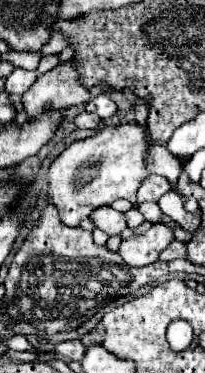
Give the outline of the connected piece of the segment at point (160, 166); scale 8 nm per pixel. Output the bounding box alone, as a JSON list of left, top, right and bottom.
[147,143,181,193]

